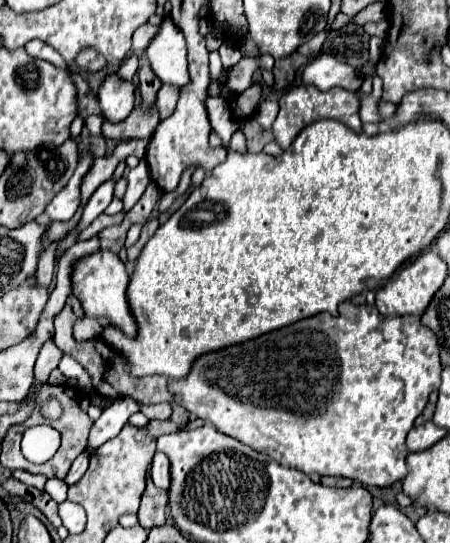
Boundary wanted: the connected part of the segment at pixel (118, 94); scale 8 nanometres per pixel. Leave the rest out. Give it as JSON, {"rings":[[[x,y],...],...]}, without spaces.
{"rings":[[[109,75],[99,89],[99,107],[109,123],[119,123],[133,111],[135,89],[131,81],[123,81],[117,75]]]}

